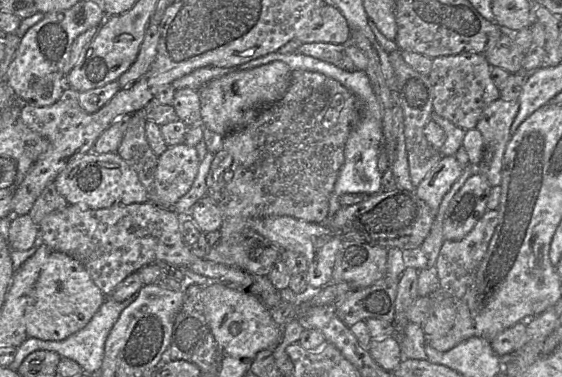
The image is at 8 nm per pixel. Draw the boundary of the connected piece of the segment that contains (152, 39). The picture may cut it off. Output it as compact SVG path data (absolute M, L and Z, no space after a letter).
M150 22L135 62L117 81L121 88L126 88L134 84L146 74L155 61L158 43L159 25Z

